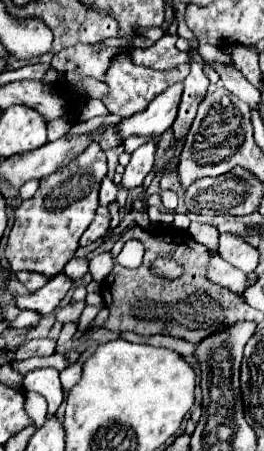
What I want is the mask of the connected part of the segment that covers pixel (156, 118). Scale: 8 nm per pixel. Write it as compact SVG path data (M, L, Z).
M174 83L168 87L168 91L160 93L158 97L152 99L152 103L140 111L134 113L132 117L120 119L116 123L116 133L126 139L130 135L142 135L142 137L152 137L152 135L162 135L168 127L172 127L178 111L182 95L182 83Z

